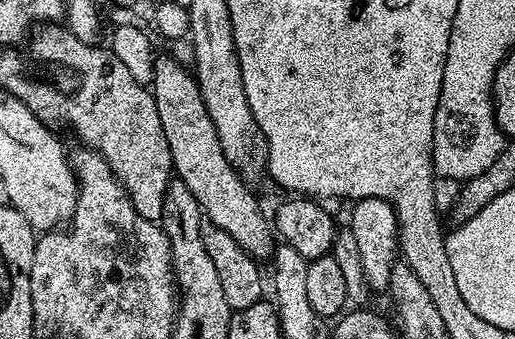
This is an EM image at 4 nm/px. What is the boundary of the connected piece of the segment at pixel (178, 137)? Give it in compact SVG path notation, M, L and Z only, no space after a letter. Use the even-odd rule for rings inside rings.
M155 58L152 94L156 101L156 113L160 113L160 125L164 128L164 137L168 137L168 149L174 162L173 174L184 185L188 185L188 193L196 197L202 214L209 223L220 225L220 229L224 229L224 233L228 233L232 241L236 241L236 245L240 245L240 249L244 249L244 253L251 255L254 260L269 260L276 246L276 235L272 230L271 220L262 212L257 197L246 188L244 183L246 181L238 168L231 165L228 157L224 157L216 125L212 125L212 117L208 117L208 105L204 105L204 97L200 93L195 76L189 70L186 72L174 59Z

